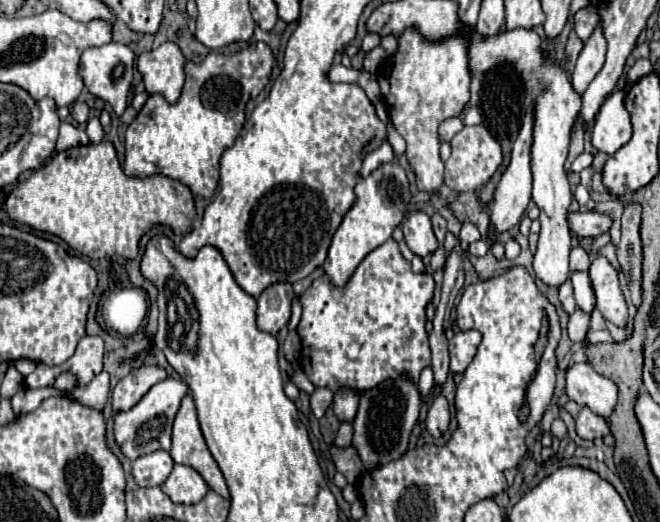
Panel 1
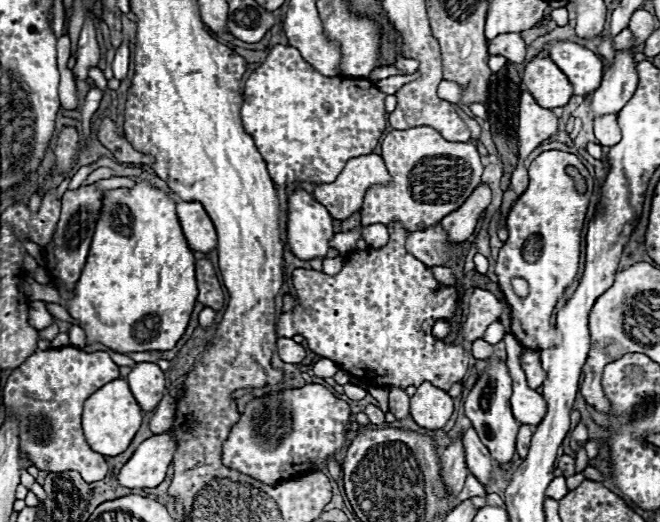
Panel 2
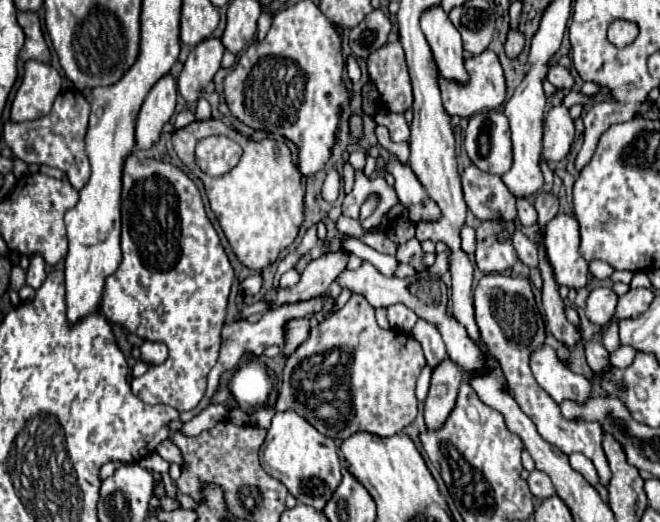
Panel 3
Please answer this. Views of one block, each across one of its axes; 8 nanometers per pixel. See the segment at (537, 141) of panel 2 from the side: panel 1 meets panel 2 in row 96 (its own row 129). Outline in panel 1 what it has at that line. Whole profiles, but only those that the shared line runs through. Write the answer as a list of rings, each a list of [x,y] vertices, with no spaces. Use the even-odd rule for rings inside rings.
[[[532,108],[526,112],[524,116],[524,122],[522,122],[522,128],[520,128],[520,134],[514,142],[514,148],[512,148],[512,160],[506,168],[506,172],[502,174],[498,186],[496,186],[496,192],[494,192],[494,204],[492,204],[492,210],[490,210],[490,226],[496,230],[496,232],[504,232],[504,230],[510,230],[512,226],[516,226],[530,202],[530,194],[532,194],[532,170],[530,170],[530,146],[532,146],[532,126],[534,126],[534,114],[532,114]]]

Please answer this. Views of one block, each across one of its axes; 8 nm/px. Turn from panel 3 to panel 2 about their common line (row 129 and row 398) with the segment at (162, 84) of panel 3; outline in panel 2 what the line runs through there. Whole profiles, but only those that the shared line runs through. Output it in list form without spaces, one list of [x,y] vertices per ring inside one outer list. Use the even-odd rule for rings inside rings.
[[[154,362],[136,364],[126,380],[144,412],[152,412],[166,392],[164,372]]]

